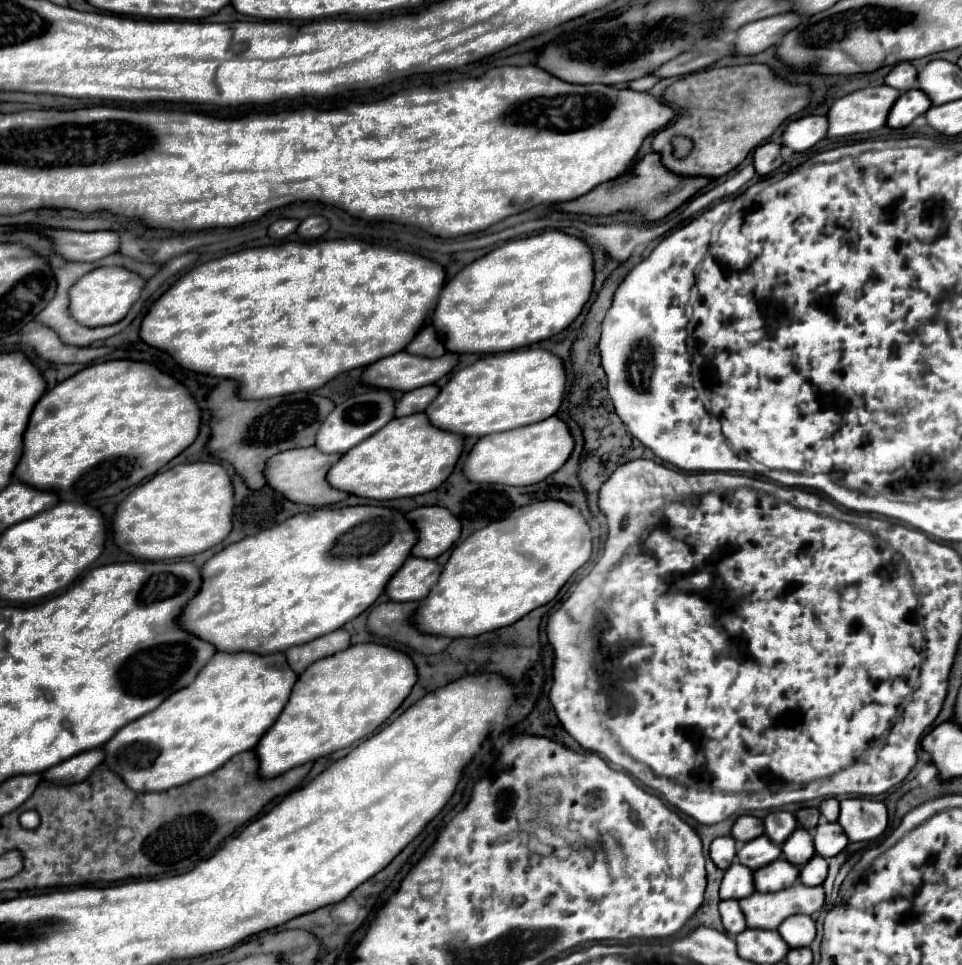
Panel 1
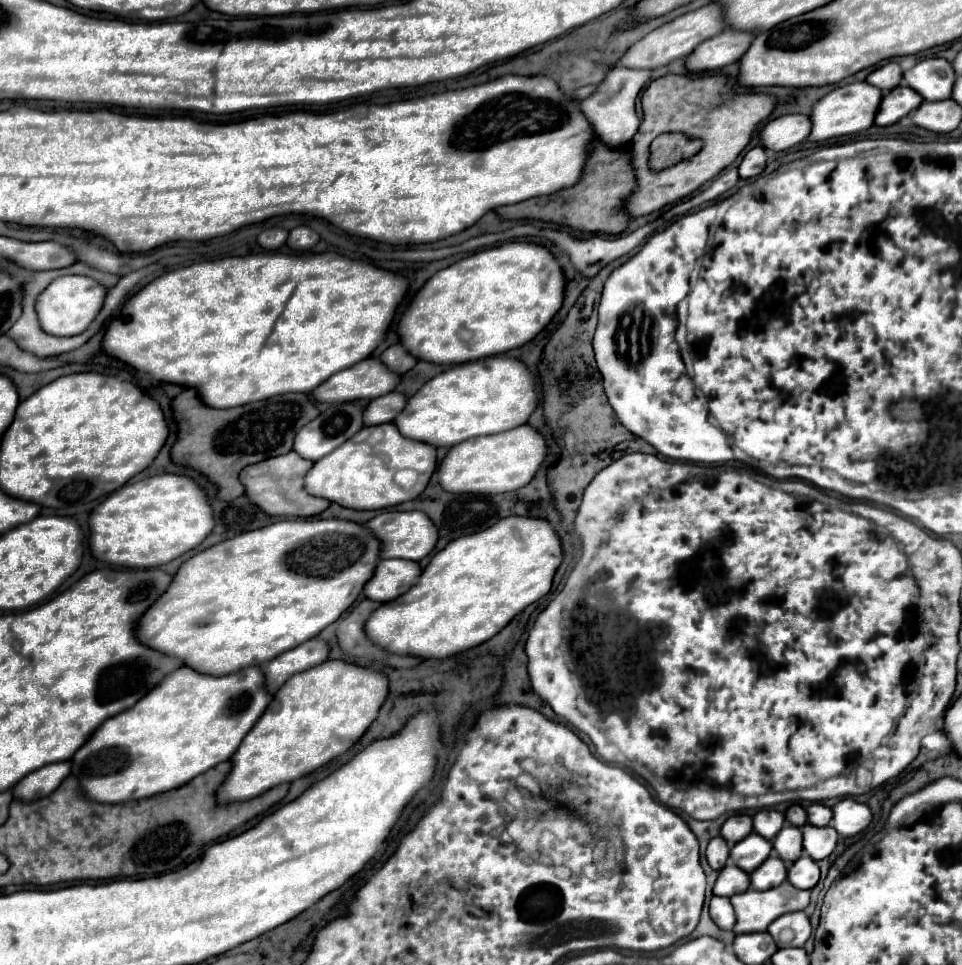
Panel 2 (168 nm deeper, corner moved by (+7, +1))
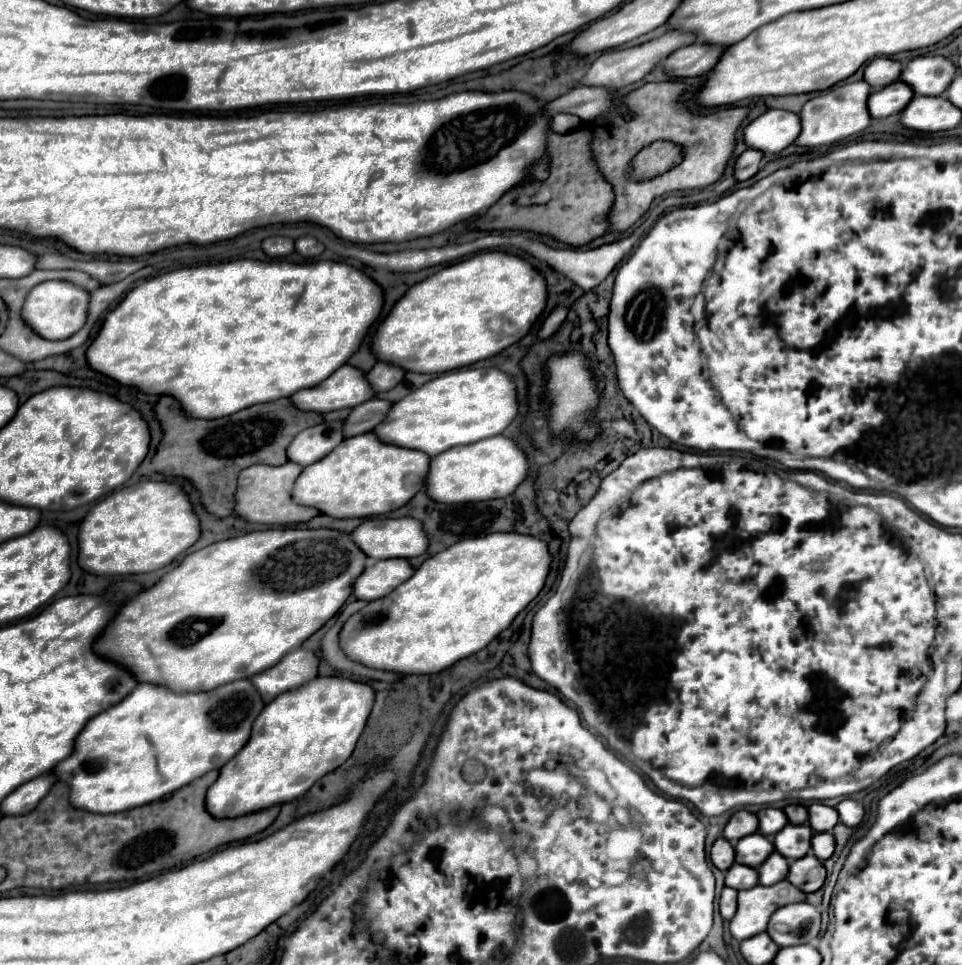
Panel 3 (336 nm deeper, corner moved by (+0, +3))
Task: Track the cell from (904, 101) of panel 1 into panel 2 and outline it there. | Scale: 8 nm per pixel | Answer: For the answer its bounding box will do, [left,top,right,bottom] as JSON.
[874,86,924,126]

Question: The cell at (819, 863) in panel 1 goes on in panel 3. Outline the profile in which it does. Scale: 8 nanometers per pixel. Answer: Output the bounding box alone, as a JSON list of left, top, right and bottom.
[787,854,825,892]

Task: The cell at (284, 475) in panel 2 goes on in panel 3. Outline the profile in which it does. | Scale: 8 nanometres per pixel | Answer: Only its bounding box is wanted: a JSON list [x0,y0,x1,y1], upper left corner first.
[235,462,319,524]

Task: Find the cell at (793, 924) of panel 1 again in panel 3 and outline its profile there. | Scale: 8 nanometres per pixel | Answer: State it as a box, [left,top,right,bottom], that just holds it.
[767,902,821,946]

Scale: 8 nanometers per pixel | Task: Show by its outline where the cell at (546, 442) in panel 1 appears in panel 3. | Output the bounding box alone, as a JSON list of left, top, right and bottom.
[427,436,529,504]

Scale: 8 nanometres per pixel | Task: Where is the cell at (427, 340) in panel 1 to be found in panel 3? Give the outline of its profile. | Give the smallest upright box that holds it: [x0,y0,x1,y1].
[367,362,405,392]

